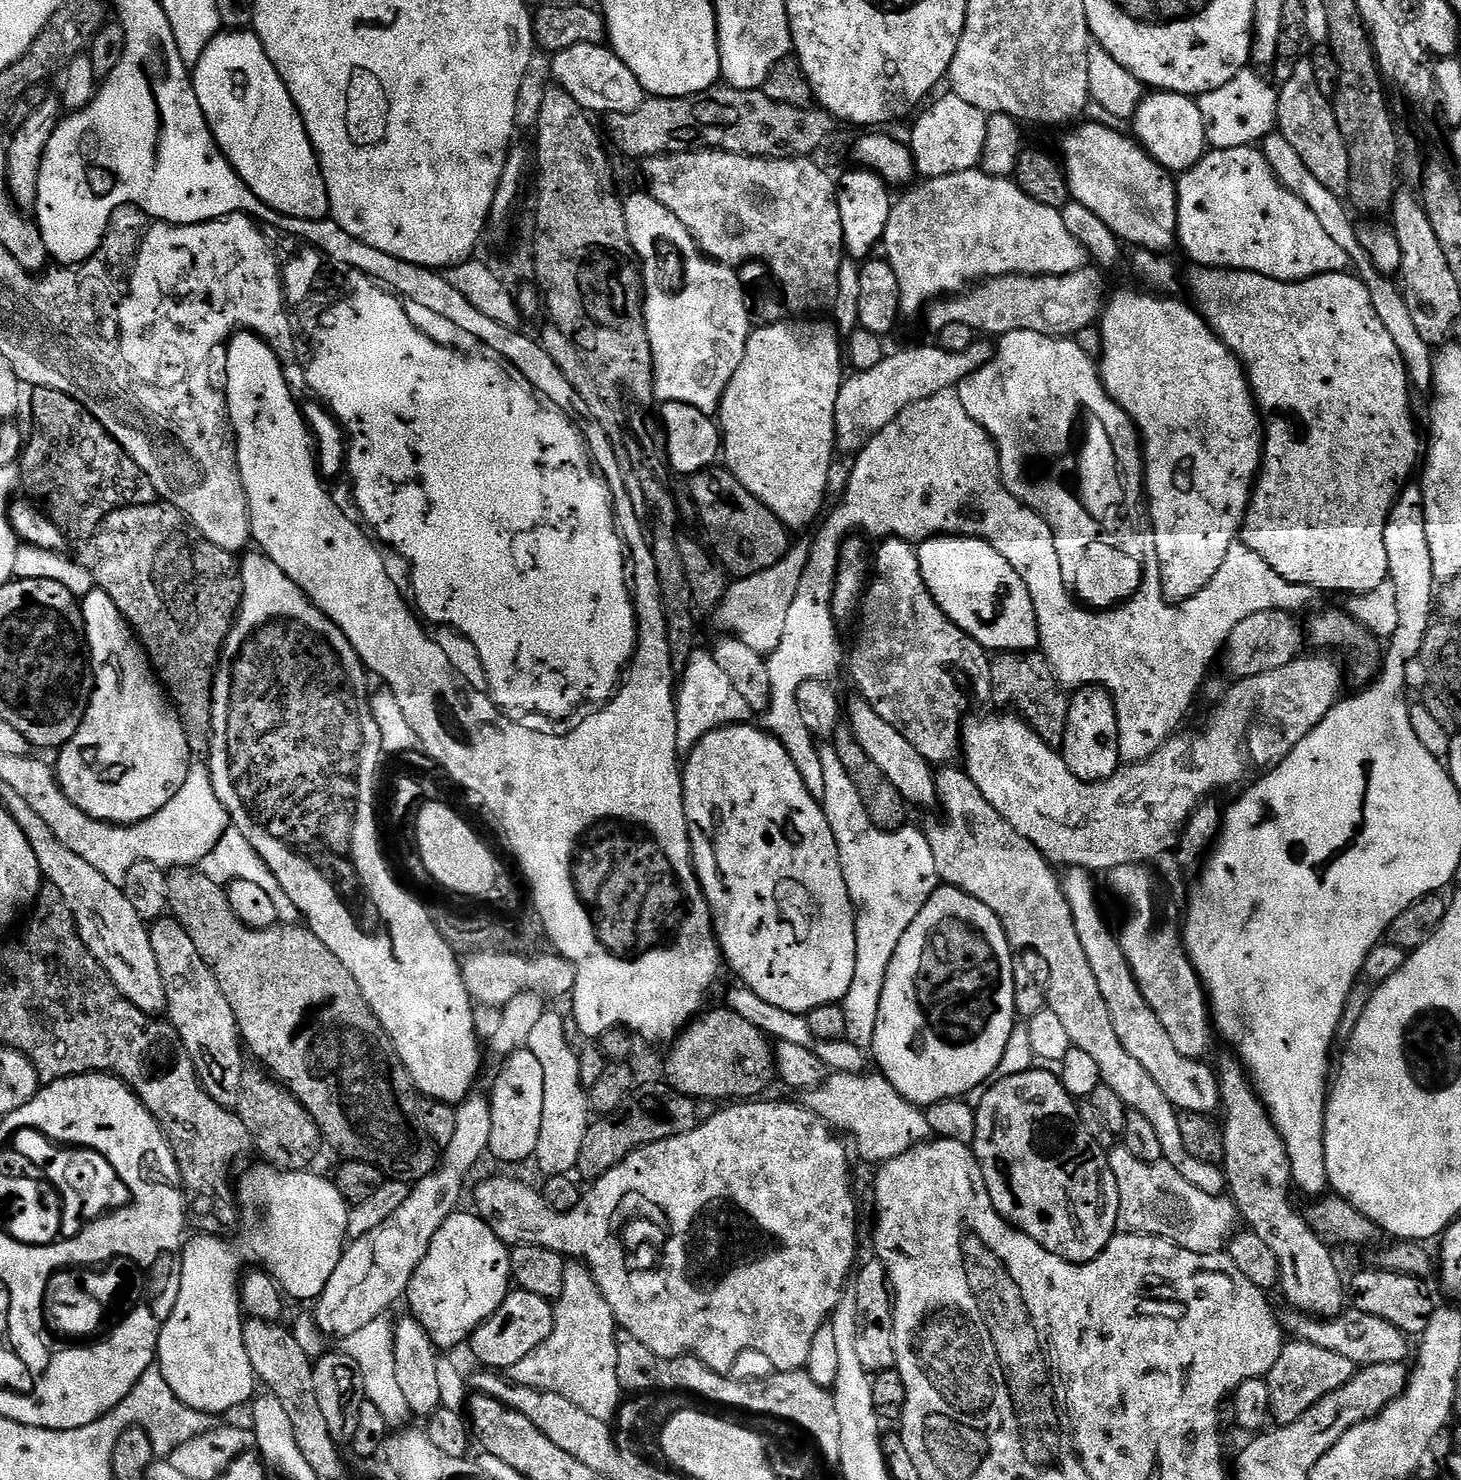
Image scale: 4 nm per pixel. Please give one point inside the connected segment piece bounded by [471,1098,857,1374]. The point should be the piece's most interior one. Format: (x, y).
(741, 1233)

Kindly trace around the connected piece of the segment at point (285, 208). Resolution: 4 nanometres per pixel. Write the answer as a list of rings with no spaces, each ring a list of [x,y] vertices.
[[[221,31],[206,46],[202,58],[191,69],[190,75],[198,94],[198,106],[202,106],[202,114],[216,139],[216,145],[246,187],[265,206],[279,212],[281,216],[298,218],[301,221],[329,219],[326,182],[322,178],[316,151],[306,134],[300,111],[290,98],[290,90],[286,90],[282,78],[278,78],[274,62],[266,58],[266,50],[256,37],[255,31]]]

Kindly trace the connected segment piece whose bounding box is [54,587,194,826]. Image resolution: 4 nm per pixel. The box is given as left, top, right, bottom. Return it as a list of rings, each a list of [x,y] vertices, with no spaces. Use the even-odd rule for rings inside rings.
[[[94,587],[82,597],[80,613],[84,616],[84,639],[92,670],[92,696],[74,738],[59,749],[57,756],[60,757],[54,760],[54,771],[66,798],[90,818],[117,826],[137,824],[158,814],[158,810],[182,790],[194,757],[186,742],[182,722],[148,663],[147,652],[118,606],[110,602],[110,594]]]

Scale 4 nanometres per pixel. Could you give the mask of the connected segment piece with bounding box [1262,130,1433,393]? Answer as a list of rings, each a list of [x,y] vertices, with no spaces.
[[[1273,130],[1264,137],[1262,151],[1266,162],[1272,167],[1273,174],[1280,179],[1281,186],[1293,192],[1298,198],[1302,198],[1302,202],[1306,202],[1306,206],[1310,206],[1314,218],[1318,218],[1318,223],[1322,225],[1322,230],[1326,230],[1326,234],[1330,234],[1330,238],[1334,238],[1334,242],[1338,242],[1338,247],[1347,254],[1349,265],[1354,269],[1355,275],[1364,281],[1366,290],[1370,294],[1371,305],[1374,306],[1378,318],[1389,331],[1390,338],[1393,338],[1394,344],[1403,358],[1411,387],[1415,391],[1417,389],[1420,392],[1428,391],[1429,393],[1433,389],[1431,345],[1425,342],[1421,334],[1418,333],[1414,318],[1411,317],[1397,285],[1375,268],[1370,255],[1359,245],[1355,233],[1356,225],[1352,220],[1348,221],[1349,209],[1346,207],[1345,201],[1337,193],[1321,186],[1318,178],[1314,178],[1314,174],[1310,174],[1310,170],[1306,170],[1306,166],[1302,166],[1298,154],[1294,154],[1290,142],[1286,142],[1286,138],[1278,130]]]

